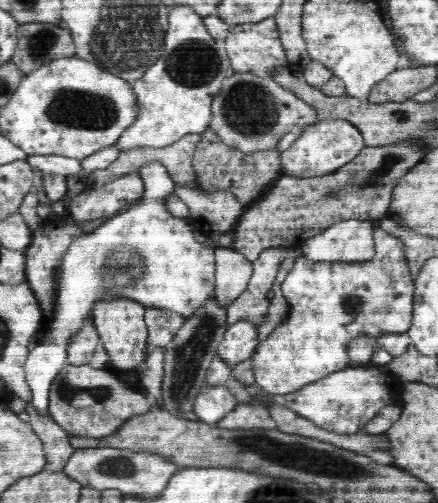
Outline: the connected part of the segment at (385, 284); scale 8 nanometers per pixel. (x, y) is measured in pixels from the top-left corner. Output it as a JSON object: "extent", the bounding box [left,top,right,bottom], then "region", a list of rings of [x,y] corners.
{"extent":[243,229,416,456],"region":[[[381,229],[373,233],[373,239],[376,252],[370,260],[315,262],[305,255],[295,259],[281,284],[290,310],[281,324],[256,347],[251,359],[256,384],[243,384],[251,397],[269,406],[269,416],[277,422],[275,429],[309,436],[366,456],[371,456],[379,447],[376,435],[370,437],[363,432],[340,435],[324,431],[285,405],[279,405],[273,395],[297,391],[308,383],[347,368],[351,360],[349,343],[360,339],[361,335],[380,339],[381,335],[406,333],[410,328],[416,285],[405,258],[406,245],[397,235]]]}

